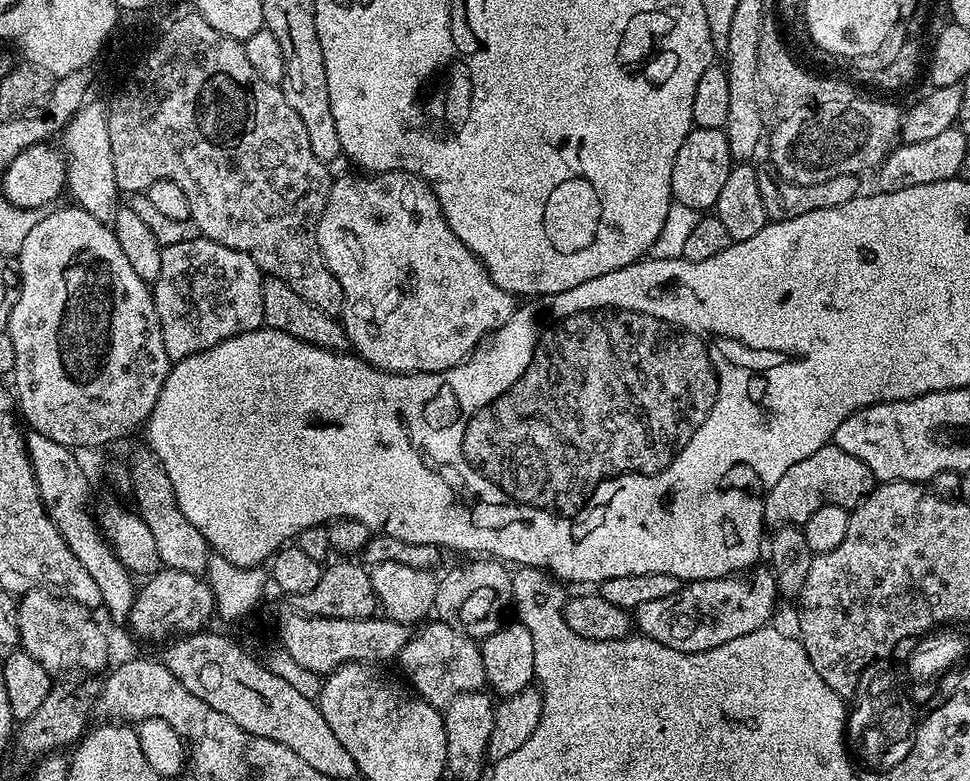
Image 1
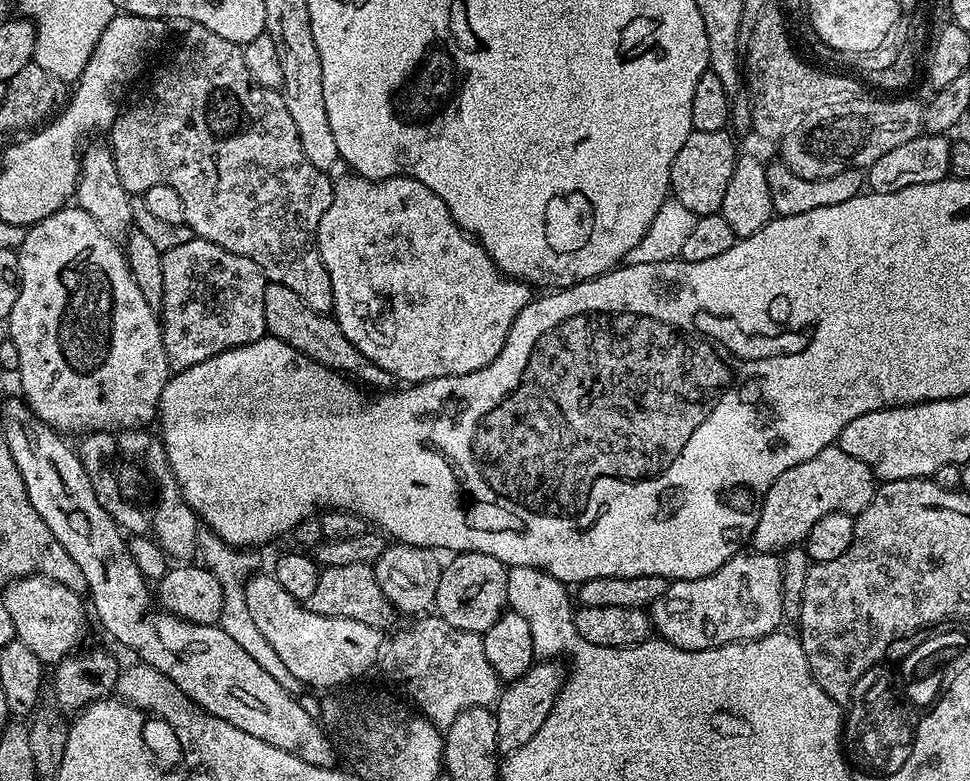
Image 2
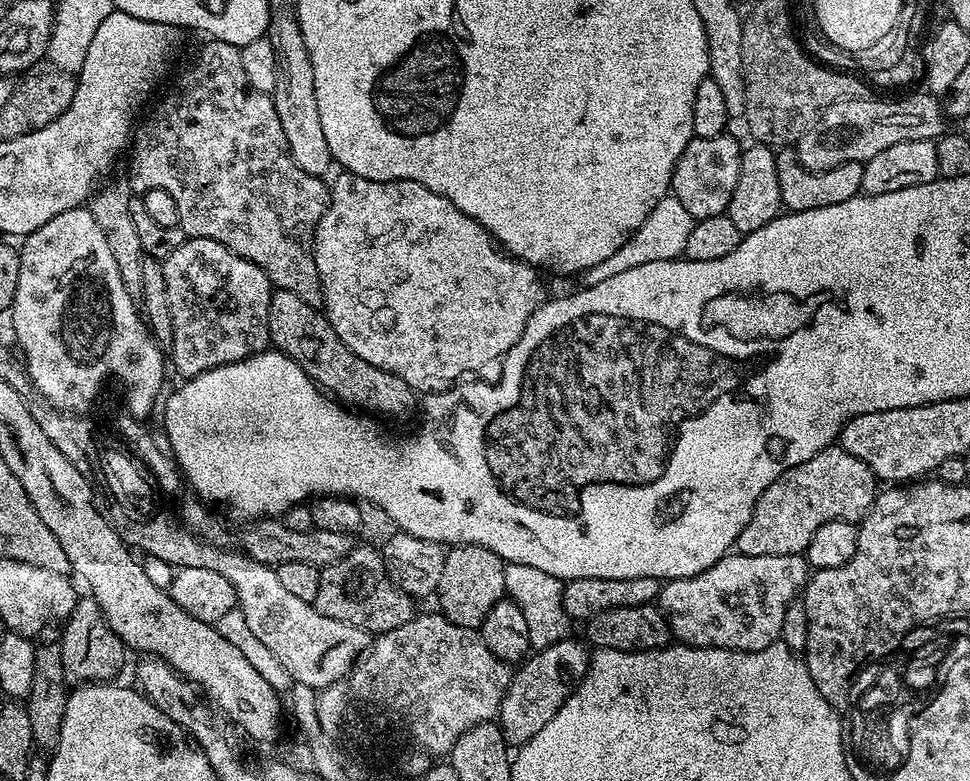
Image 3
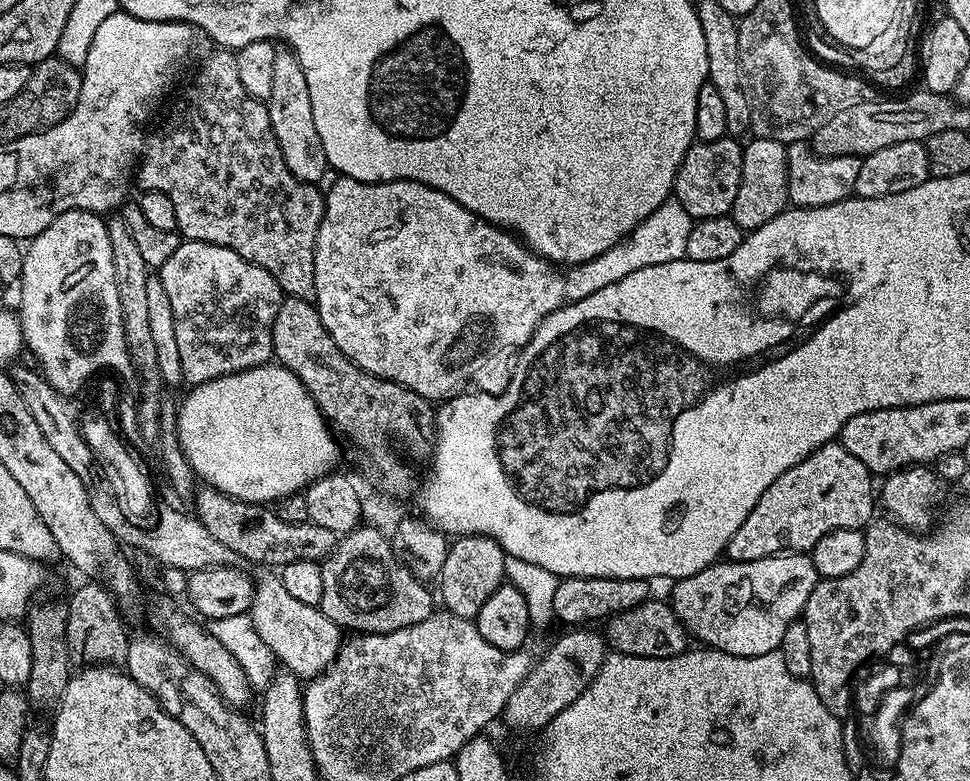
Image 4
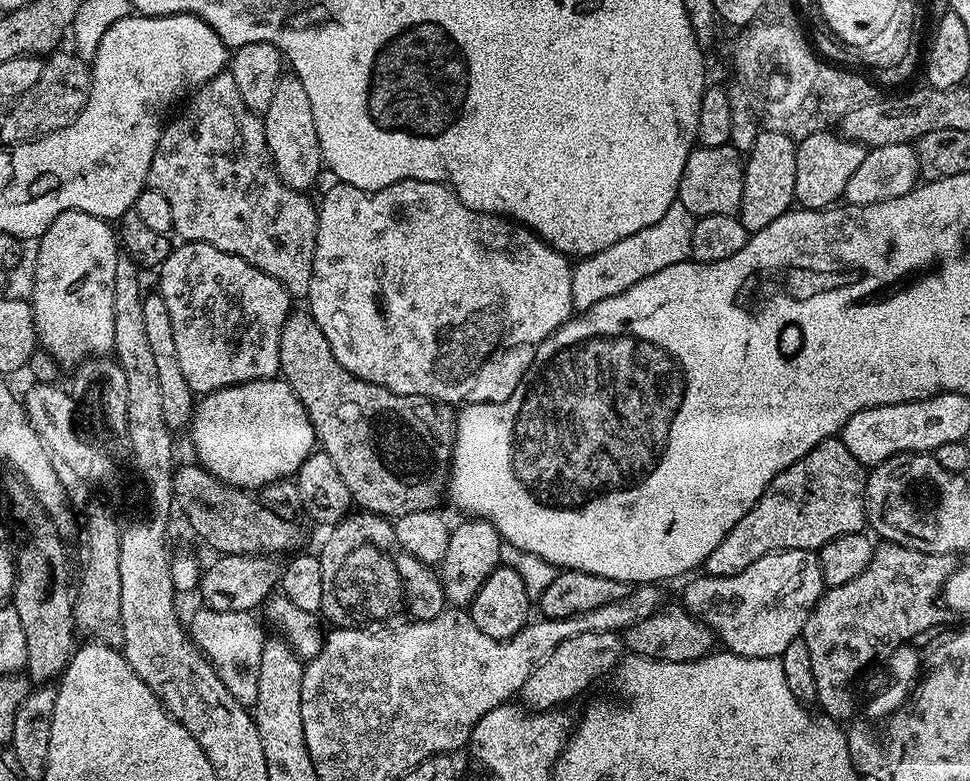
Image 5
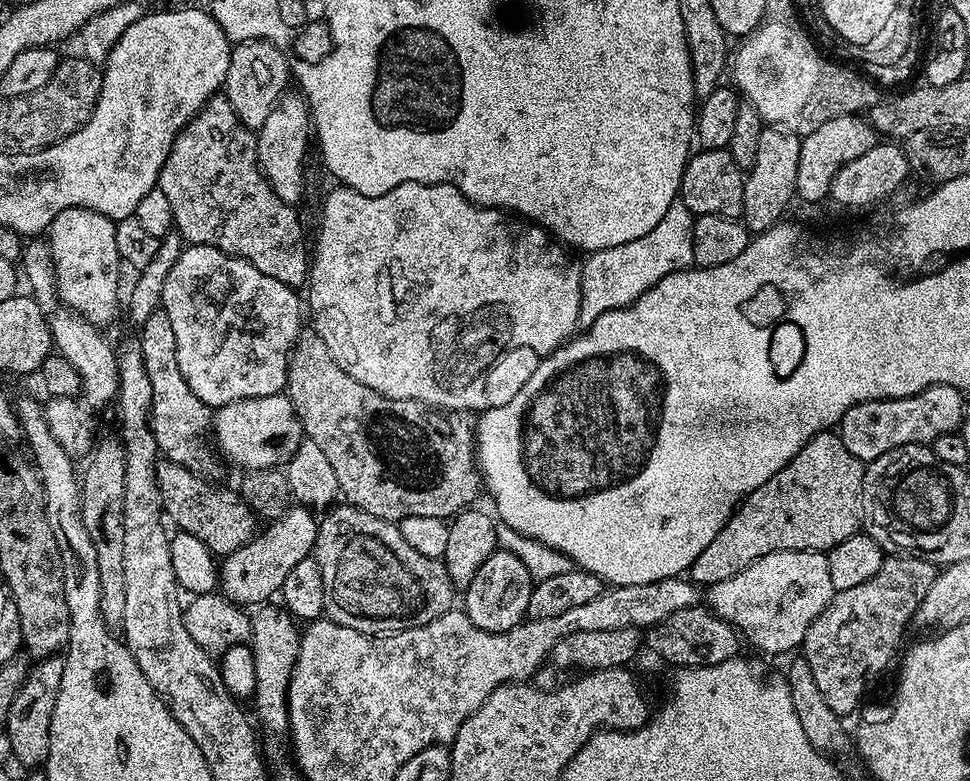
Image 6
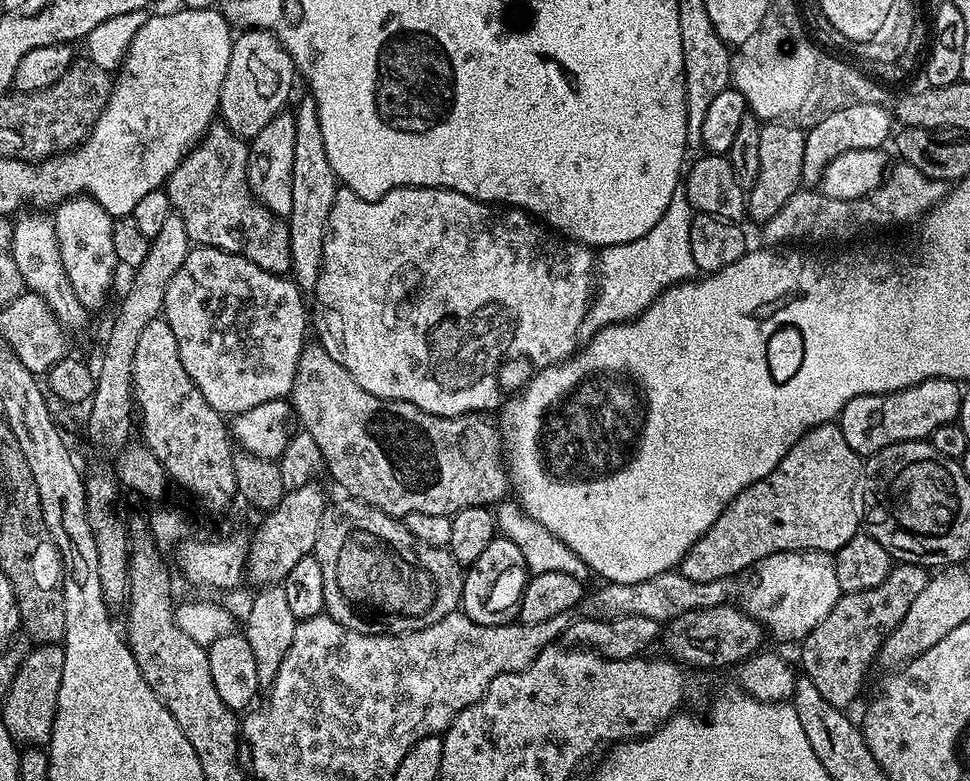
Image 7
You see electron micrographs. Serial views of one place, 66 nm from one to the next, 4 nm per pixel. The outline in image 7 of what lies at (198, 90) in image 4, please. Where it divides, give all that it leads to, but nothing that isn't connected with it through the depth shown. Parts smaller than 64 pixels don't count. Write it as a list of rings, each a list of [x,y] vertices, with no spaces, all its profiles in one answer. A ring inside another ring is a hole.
[[[223,122],[213,123],[208,133],[190,149],[186,159],[174,170],[174,174],[170,174],[166,191],[173,212],[179,214],[182,222],[186,222],[186,234],[193,245],[245,256],[250,262],[254,262],[254,266],[262,266],[262,270],[267,272],[291,273],[288,225],[265,204],[254,199],[248,188],[248,144],[234,135]]]

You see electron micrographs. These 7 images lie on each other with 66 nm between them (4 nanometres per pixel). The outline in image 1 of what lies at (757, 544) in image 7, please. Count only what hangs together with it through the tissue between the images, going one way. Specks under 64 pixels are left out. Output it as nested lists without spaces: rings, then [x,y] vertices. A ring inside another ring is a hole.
[[[835,442],[814,450],[810,458],[794,462],[764,498],[764,523],[768,526],[802,526],[822,506],[853,509],[870,495],[878,481],[866,462],[858,462],[854,454],[846,454]]]

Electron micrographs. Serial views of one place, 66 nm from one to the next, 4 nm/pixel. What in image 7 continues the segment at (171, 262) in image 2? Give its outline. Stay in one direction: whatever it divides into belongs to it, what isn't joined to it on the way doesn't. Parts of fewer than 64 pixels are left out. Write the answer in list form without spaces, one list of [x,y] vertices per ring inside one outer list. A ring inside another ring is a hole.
[[[193,247],[186,254],[186,262],[178,266],[178,274],[170,278],[170,286],[166,290],[164,299],[163,319],[167,320],[170,330],[174,330],[174,339],[178,342],[178,354],[182,358],[182,366],[186,366],[186,374],[190,374],[190,382],[218,410],[225,418],[235,418],[243,414],[246,410],[254,410],[254,406],[263,404],[275,404],[283,401],[289,395],[294,386],[294,374],[298,370],[298,358],[302,354],[308,328],[310,332],[310,312],[304,309],[305,293],[296,287],[296,281],[284,274],[267,272],[262,270],[262,266],[254,266],[245,256],[236,256],[233,252],[223,252],[217,248]]]

